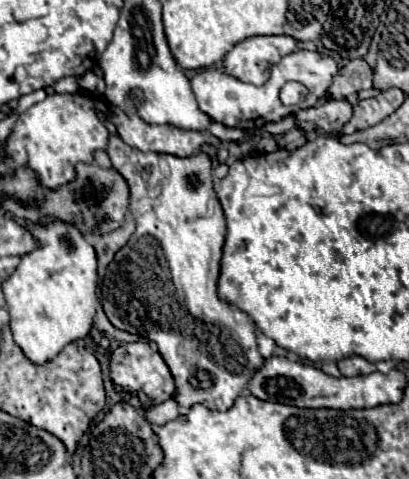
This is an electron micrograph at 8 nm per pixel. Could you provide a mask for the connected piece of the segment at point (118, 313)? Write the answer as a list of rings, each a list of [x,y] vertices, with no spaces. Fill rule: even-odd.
[[[110,136],[108,156],[114,170],[128,182],[132,214],[136,218],[136,232],[130,236],[128,244],[116,252],[112,264],[106,270],[102,282],[104,312],[116,328],[148,338],[158,346],[164,362],[174,372],[174,400],[180,406],[190,408],[194,404],[204,404],[210,410],[228,410],[246,388],[248,380],[262,368],[264,358],[258,352],[252,318],[236,306],[226,304],[218,296],[216,282],[220,274],[226,220],[212,188],[212,162],[204,154],[190,158],[174,158],[154,152],[146,154],[134,150],[132,146],[126,146],[120,136]],[[188,350],[198,352],[198,362],[194,366],[184,364]]]

